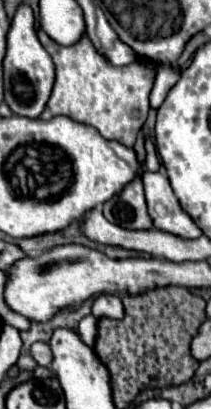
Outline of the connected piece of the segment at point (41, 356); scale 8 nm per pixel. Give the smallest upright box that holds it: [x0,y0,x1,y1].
[30,341,50,367]

